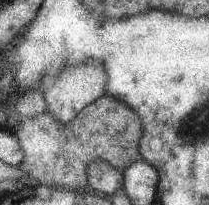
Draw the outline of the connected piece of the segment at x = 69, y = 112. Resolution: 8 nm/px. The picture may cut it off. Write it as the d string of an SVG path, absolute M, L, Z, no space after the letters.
M74 67L72 75L66 73L66 77L54 83L54 89L50 89L52 99L48 99L46 91L47 111L58 121L70 123L80 109L104 94L104 73L100 71L100 67Z

